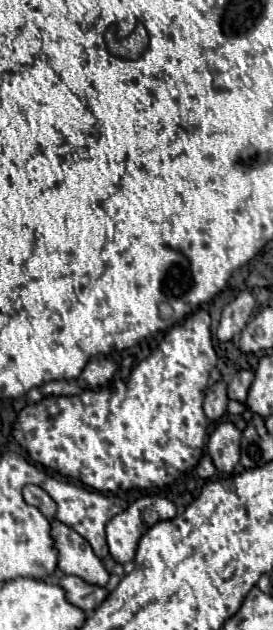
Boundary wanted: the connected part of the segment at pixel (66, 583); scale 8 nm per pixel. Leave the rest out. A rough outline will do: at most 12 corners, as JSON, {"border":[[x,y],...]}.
{"border":[[61,577],[67,601],[91,613],[107,589],[79,577]]}

